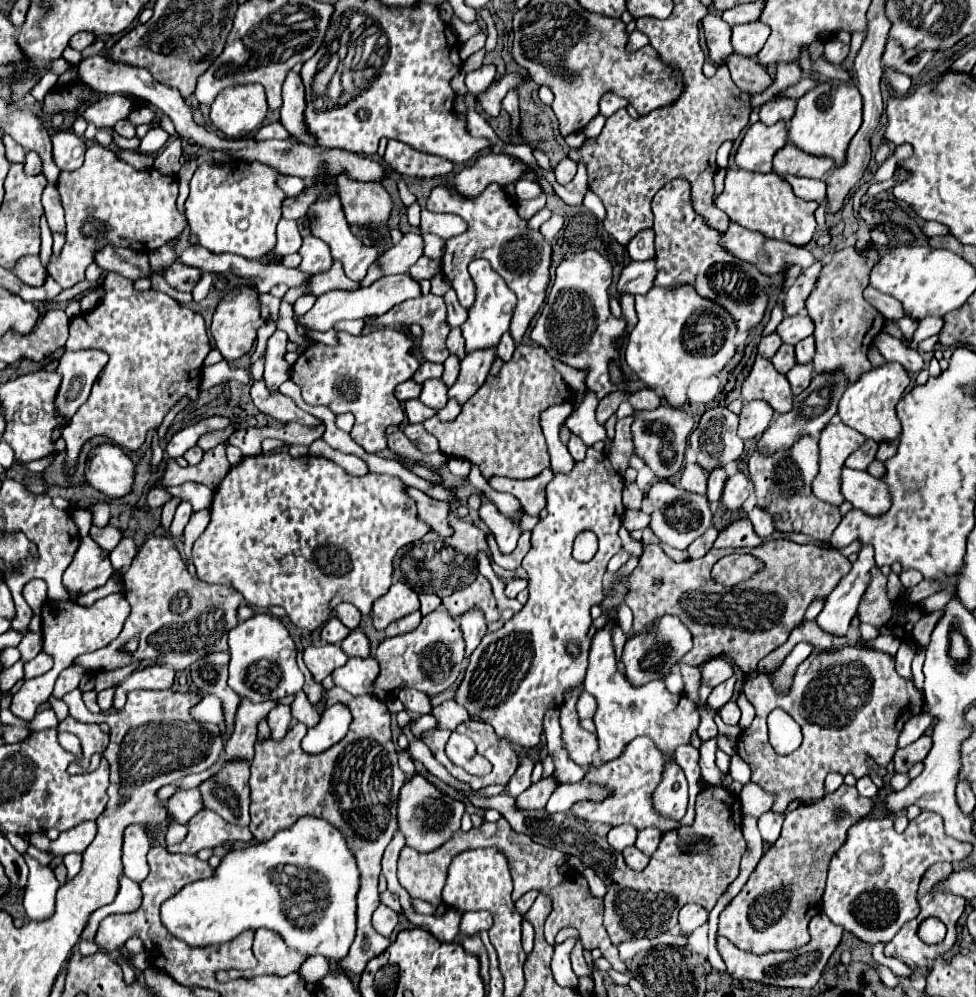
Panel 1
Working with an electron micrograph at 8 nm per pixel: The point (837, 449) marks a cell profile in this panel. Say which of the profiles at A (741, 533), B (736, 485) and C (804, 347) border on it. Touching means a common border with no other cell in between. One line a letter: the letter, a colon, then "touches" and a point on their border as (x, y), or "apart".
A: apart
B: apart
C: apart

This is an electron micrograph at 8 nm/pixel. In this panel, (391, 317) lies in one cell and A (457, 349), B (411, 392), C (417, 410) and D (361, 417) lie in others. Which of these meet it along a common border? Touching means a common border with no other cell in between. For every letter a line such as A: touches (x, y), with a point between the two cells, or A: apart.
A: touches (445, 341)
B: apart
C: apart
D: touches (388, 326)

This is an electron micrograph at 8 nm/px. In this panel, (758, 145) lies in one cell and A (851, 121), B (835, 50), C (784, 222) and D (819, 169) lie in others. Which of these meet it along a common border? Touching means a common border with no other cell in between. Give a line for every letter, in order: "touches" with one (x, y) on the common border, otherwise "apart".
A: touches (786, 133)
B: apart
C: touches (753, 171)
D: touches (773, 154)

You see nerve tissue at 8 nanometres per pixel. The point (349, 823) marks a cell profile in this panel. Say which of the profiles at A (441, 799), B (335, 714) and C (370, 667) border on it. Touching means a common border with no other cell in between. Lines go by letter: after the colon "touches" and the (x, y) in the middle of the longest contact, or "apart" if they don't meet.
A: touches (396, 806)
B: touches (335, 742)
C: touches (350, 693)

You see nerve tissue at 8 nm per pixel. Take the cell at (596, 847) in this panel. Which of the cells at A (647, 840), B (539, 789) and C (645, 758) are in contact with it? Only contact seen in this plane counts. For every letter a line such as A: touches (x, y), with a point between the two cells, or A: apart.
A: touches (657, 846)
B: touches (524, 811)
C: touches (694, 816)

